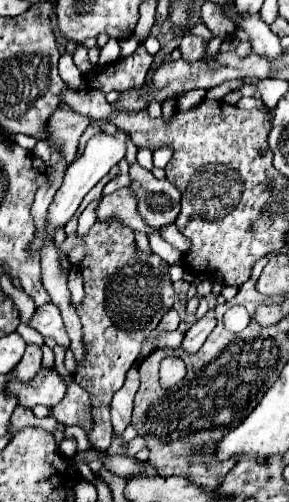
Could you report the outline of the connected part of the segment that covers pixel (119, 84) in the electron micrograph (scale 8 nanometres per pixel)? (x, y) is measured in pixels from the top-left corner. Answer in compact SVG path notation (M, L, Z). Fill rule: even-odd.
M79 44L73 52L73 62L85 74L91 88L99 88L103 94L107 94L111 90L125 92L127 88L141 88L145 84L153 56L145 50L143 44L135 50L133 56L119 60L117 64L111 64L107 68L91 66L87 60L87 50L87 46Z

